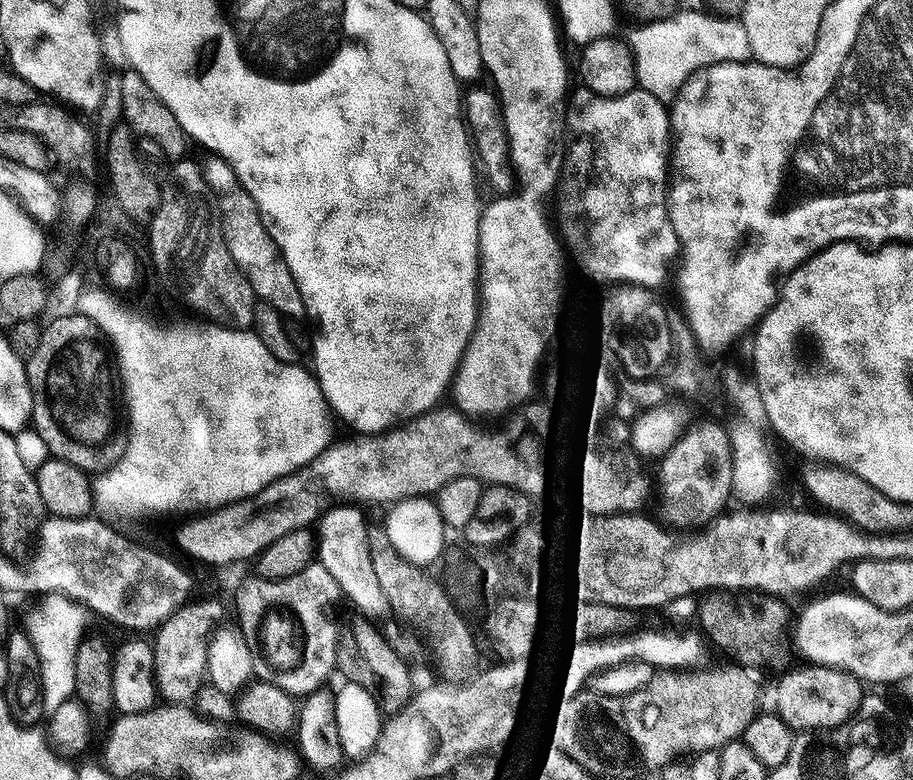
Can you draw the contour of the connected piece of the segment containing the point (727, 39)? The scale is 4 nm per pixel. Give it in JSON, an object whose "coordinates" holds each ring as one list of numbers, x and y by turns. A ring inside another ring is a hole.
{"coordinates":[[681,10,673,19,651,21,649,28,652,29,648,32,648,77,645,80,643,77,643,91,648,92,651,96,657,96,662,102,668,102,668,99,671,101,683,89,684,84,692,76,703,71,704,68,715,64,742,64,749,59,748,39,741,21,717,15,711,18,712,20,708,20,709,13,704,12]]}

